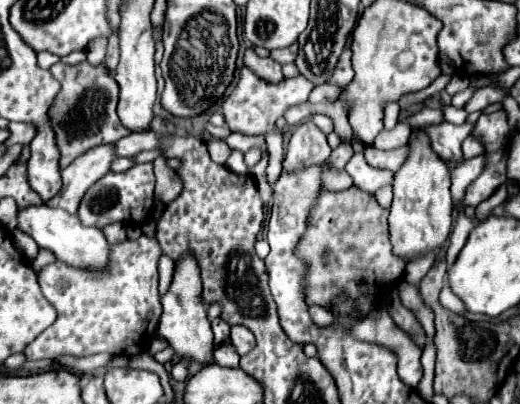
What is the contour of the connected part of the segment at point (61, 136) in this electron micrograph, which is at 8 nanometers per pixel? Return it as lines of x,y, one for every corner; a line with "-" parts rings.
62,62
50,68
50,74
60,82
58,98
48,110
50,126
56,134
56,144
60,150
60,170
66,168
74,158
92,150
100,144
114,144
122,136
128,136
130,130
120,126
116,104
118,104
118,82
112,78
106,64
90,66
88,62
80,62
76,66
66,66

